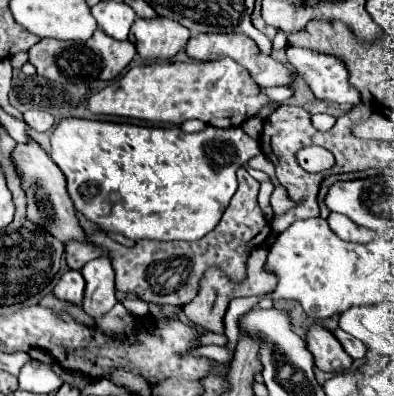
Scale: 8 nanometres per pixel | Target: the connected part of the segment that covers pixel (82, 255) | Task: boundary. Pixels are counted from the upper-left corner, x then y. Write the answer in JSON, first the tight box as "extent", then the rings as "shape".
{"extent":[66,166,270,306],"shape":[[[242,166],[238,170],[238,190],[230,200],[222,220],[218,226],[204,236],[198,244],[188,242],[156,242],[156,240],[140,240],[134,248],[126,248],[114,240],[110,240],[104,232],[88,234],[94,246],[70,242],[66,246],[66,262],[72,270],[80,270],[92,258],[98,258],[102,250],[112,250],[112,266],[116,270],[116,288],[126,294],[136,294],[144,302],[150,304],[172,304],[184,306],[188,304],[200,290],[200,280],[204,272],[212,266],[220,268],[232,282],[244,282],[246,278],[246,260],[252,248],[264,244],[266,236],[270,236],[270,224],[266,222],[260,206],[258,206],[258,188],[260,184],[248,174]]]}

